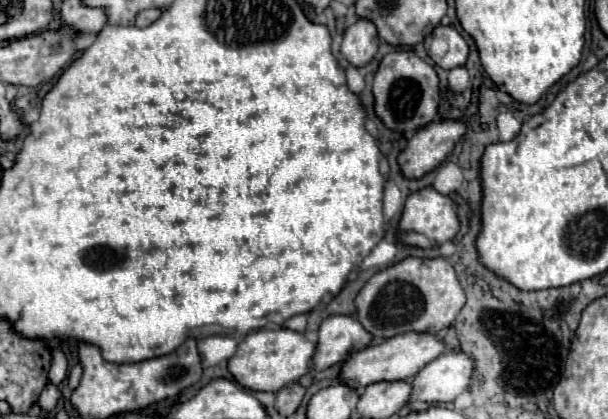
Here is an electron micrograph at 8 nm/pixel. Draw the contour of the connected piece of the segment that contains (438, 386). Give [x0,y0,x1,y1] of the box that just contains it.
[411,352,475,402]

